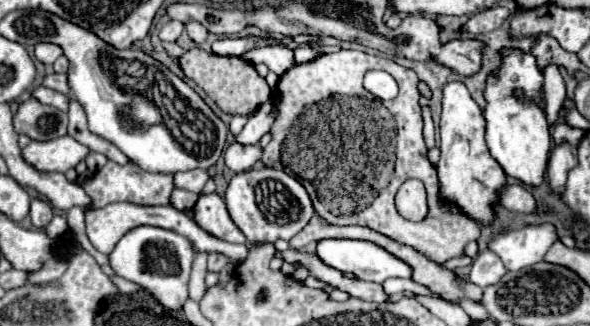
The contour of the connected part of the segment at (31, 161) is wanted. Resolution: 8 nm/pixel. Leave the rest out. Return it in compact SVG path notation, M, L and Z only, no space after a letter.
M61 136L49 142L31 140L25 148L21 148L23 160L39 172L67 172L69 168L75 168L87 154L89 148L71 136Z

